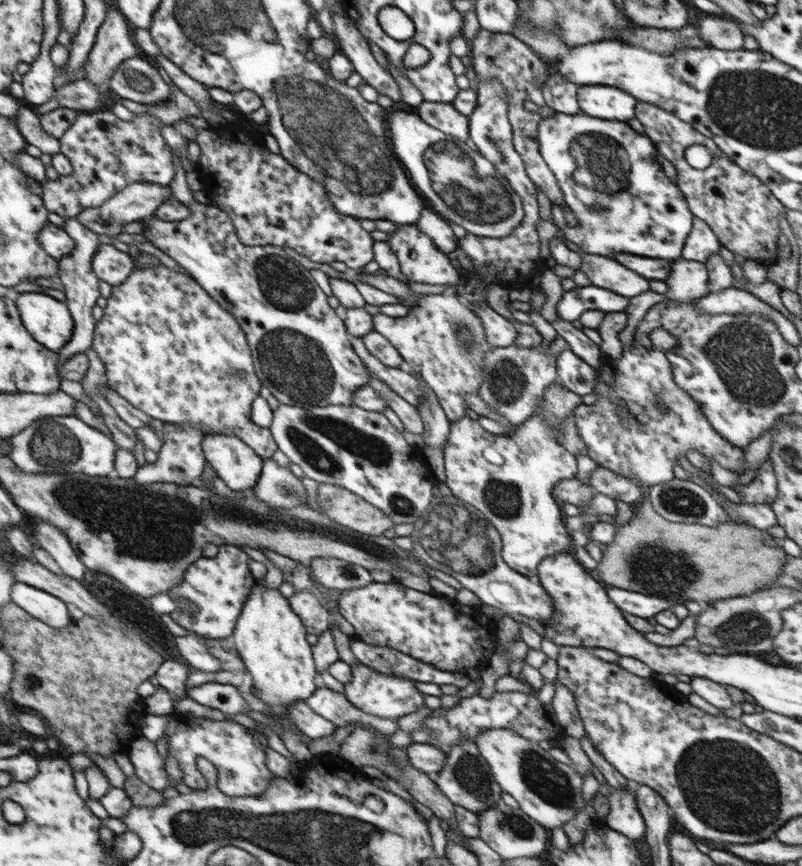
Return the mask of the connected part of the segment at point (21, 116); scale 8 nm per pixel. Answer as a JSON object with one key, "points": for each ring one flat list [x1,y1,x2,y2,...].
{"points":[[28,105,22,106,22,110,18,115,14,116,18,130,26,143,36,146,42,153,48,156,56,156,60,154,60,140,48,135,41,127,40,115,29,109]]}

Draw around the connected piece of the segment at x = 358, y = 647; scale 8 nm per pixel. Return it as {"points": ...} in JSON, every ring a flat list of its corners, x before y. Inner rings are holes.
{"points":[[359,638,351,643,352,652,360,663,364,663,380,674,395,674,408,680,430,682,430,684,454,684,464,689,473,680,466,674,442,672,436,667,420,662,399,650,386,646,372,646]]}

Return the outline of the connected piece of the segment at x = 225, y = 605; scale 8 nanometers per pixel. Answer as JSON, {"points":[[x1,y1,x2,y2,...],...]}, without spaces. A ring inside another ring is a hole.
{"points":[[220,545,219,549,214,558,196,560,188,568,183,582,166,594,173,599,183,596,197,606,195,612,184,612,179,608,170,614,170,618,189,634,208,638,230,638,235,631,242,607,256,583,256,577,250,569,251,558,244,550,231,545]]}

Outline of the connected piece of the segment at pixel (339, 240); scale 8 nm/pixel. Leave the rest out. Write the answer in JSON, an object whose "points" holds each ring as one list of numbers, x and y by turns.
{"points":[[215,128,201,129,194,140,200,147,197,166,212,176,212,181,205,182,205,189,214,196,214,205,231,217,239,239,248,246,276,247,289,246,298,254,306,256,312,262,330,264,343,262,349,271,359,270,373,260,373,238,353,216,339,213,333,205,325,188,307,174,294,168,280,154,270,152,260,140,245,137,240,129,232,136,223,136]]}

